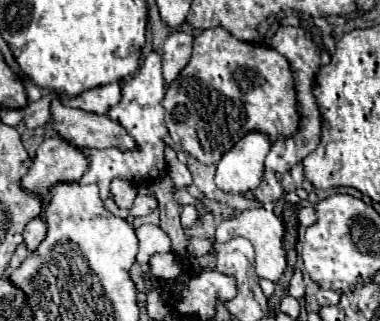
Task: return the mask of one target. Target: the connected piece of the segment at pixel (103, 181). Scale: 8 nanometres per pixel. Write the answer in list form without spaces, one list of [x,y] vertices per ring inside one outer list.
[[[150,52],[144,58],[144,64],[140,70],[122,86],[122,100],[110,108],[108,116],[122,124],[130,136],[136,138],[138,148],[120,152],[118,148],[106,148],[106,150],[84,150],[90,156],[90,168],[80,178],[80,184],[98,184],[100,196],[106,200],[110,196],[110,180],[124,178],[134,184],[156,180],[158,176],[166,174],[166,162],[164,162],[164,142],[162,138],[168,134],[168,128],[164,124],[164,108],[162,98],[166,92],[166,84],[162,78],[162,56],[158,52]]]

